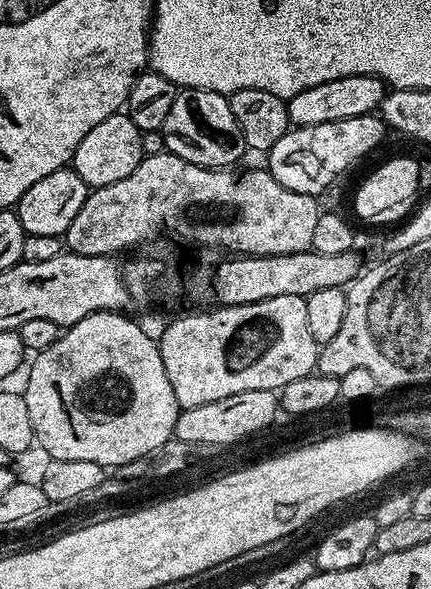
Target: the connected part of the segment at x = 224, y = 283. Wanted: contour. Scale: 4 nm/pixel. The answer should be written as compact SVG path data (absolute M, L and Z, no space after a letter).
M315 250L287 253L286 255L246 255L229 257L221 267L220 306L234 307L255 301L267 301L271 297L288 295L307 296L315 289L345 287L353 282L363 270L356 250L347 253L319 253Z

